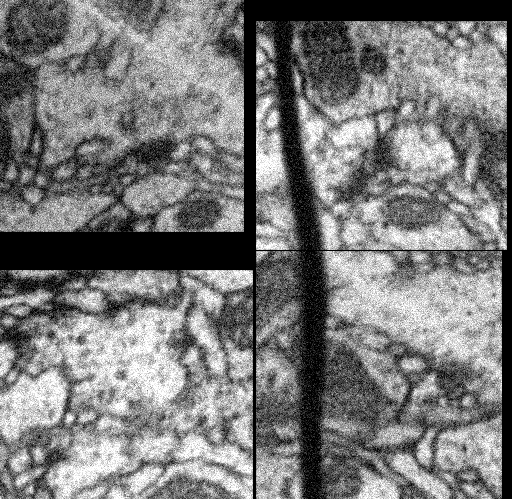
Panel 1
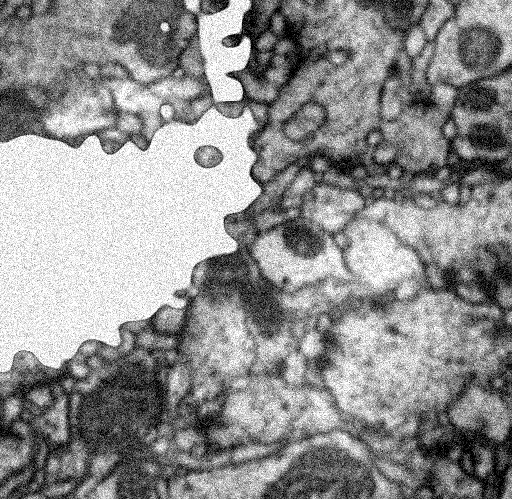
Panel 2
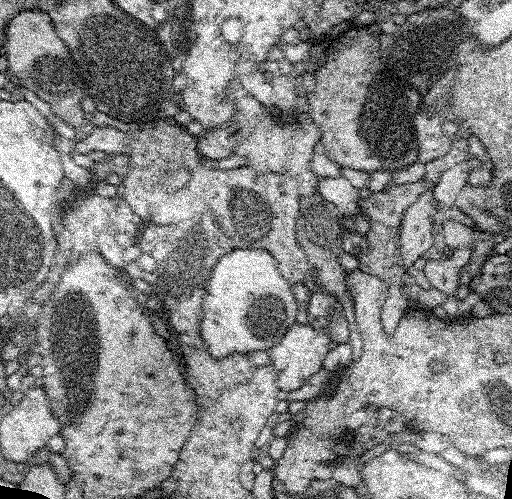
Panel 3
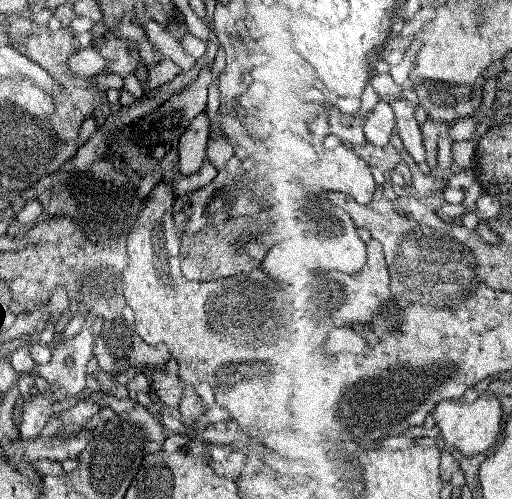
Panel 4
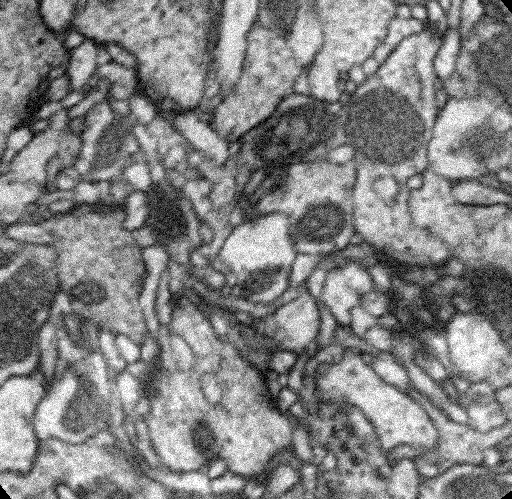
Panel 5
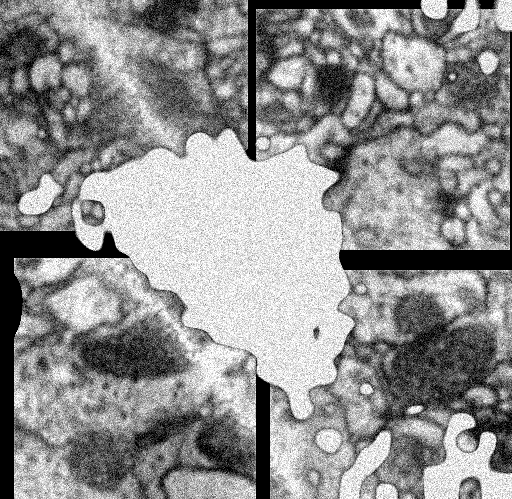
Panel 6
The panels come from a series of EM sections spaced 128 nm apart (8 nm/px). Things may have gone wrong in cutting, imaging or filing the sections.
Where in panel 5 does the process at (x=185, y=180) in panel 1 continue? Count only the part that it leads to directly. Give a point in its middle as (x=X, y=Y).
(x=295, y=324)

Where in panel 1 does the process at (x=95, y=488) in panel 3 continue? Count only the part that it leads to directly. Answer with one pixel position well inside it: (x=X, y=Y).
(x=123, y=360)

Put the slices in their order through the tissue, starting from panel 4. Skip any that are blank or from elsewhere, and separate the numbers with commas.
4, 6, 3, 2, 1, 5

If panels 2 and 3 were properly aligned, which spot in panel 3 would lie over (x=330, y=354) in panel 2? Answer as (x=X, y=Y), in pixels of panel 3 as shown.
(x=129, y=295)

